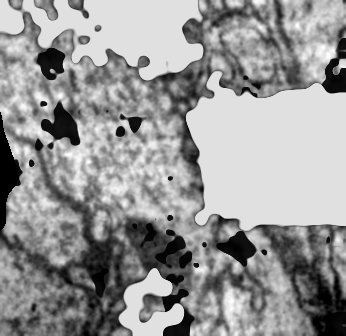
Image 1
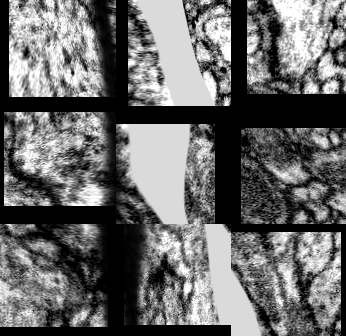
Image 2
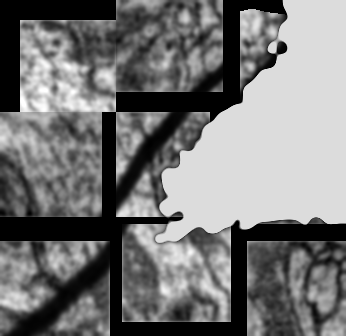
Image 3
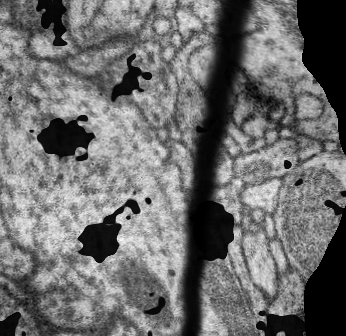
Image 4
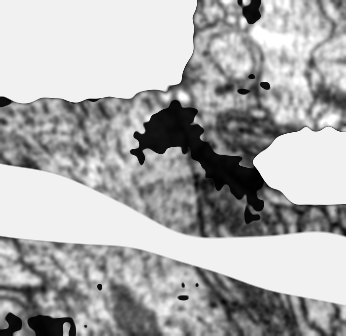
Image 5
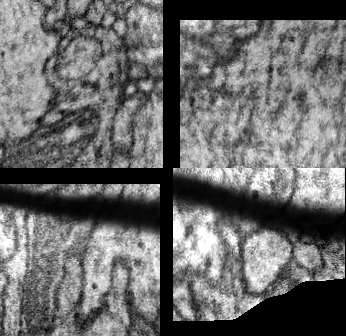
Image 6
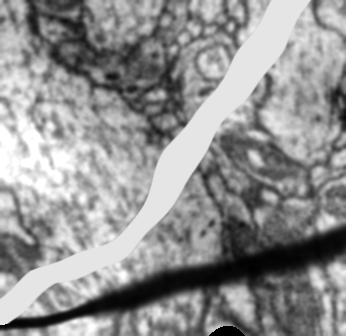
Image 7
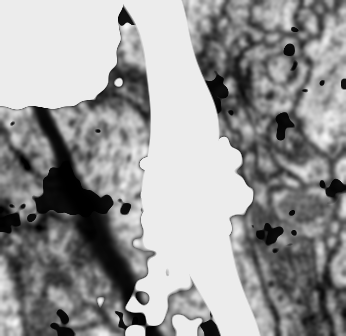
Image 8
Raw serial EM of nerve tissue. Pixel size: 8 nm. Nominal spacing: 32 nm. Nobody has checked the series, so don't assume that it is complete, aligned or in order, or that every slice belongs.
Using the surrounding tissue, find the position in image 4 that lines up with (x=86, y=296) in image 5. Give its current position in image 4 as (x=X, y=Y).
(x=90, y=278)

